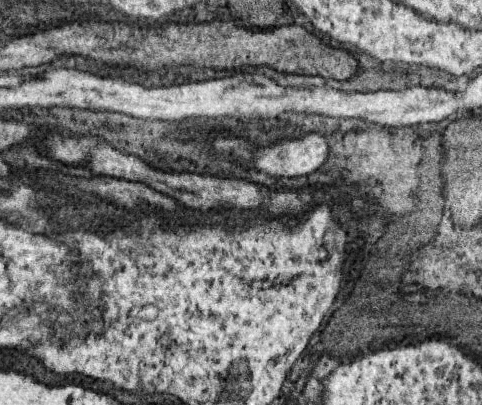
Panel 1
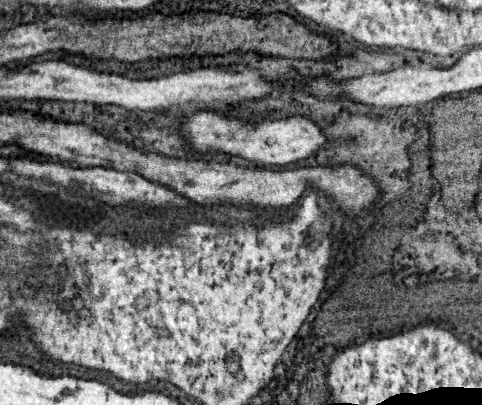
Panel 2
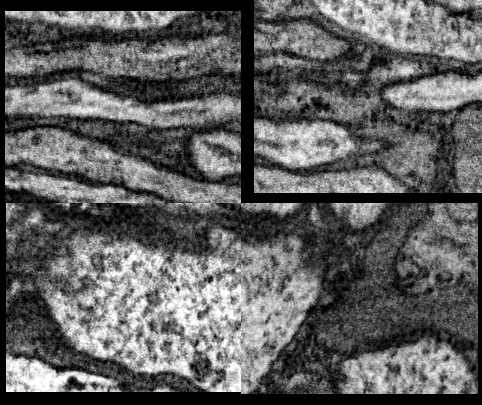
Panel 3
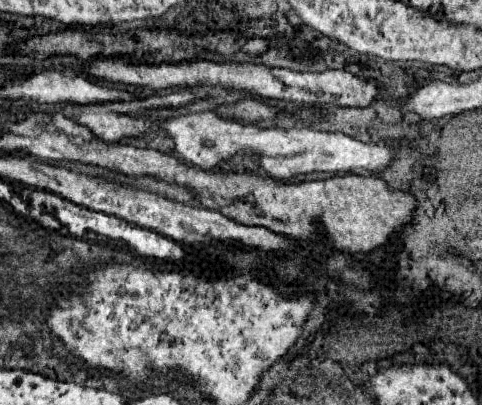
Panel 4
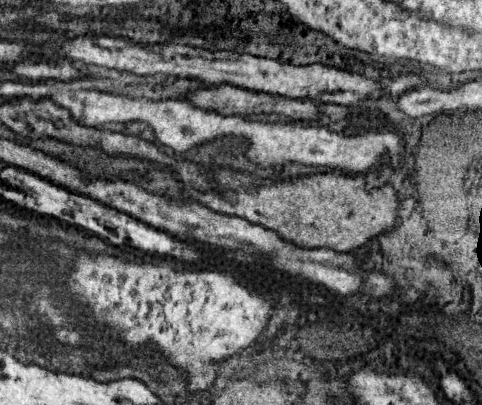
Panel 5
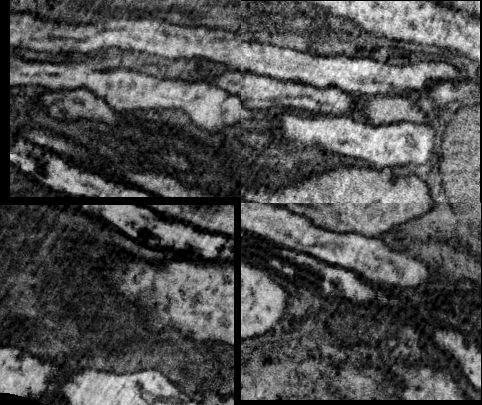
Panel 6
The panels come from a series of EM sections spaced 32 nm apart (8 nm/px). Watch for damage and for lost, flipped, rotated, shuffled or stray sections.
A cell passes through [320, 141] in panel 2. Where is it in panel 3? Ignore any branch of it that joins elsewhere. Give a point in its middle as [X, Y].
[296, 145]

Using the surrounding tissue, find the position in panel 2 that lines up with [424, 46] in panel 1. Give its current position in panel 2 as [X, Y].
[410, 28]

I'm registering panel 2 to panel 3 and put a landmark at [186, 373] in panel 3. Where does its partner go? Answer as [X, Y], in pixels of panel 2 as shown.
[175, 375]

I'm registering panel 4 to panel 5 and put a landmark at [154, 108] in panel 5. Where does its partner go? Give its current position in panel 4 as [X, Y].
[171, 121]

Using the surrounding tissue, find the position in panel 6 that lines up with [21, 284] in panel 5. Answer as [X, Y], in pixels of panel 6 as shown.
[41, 277]

